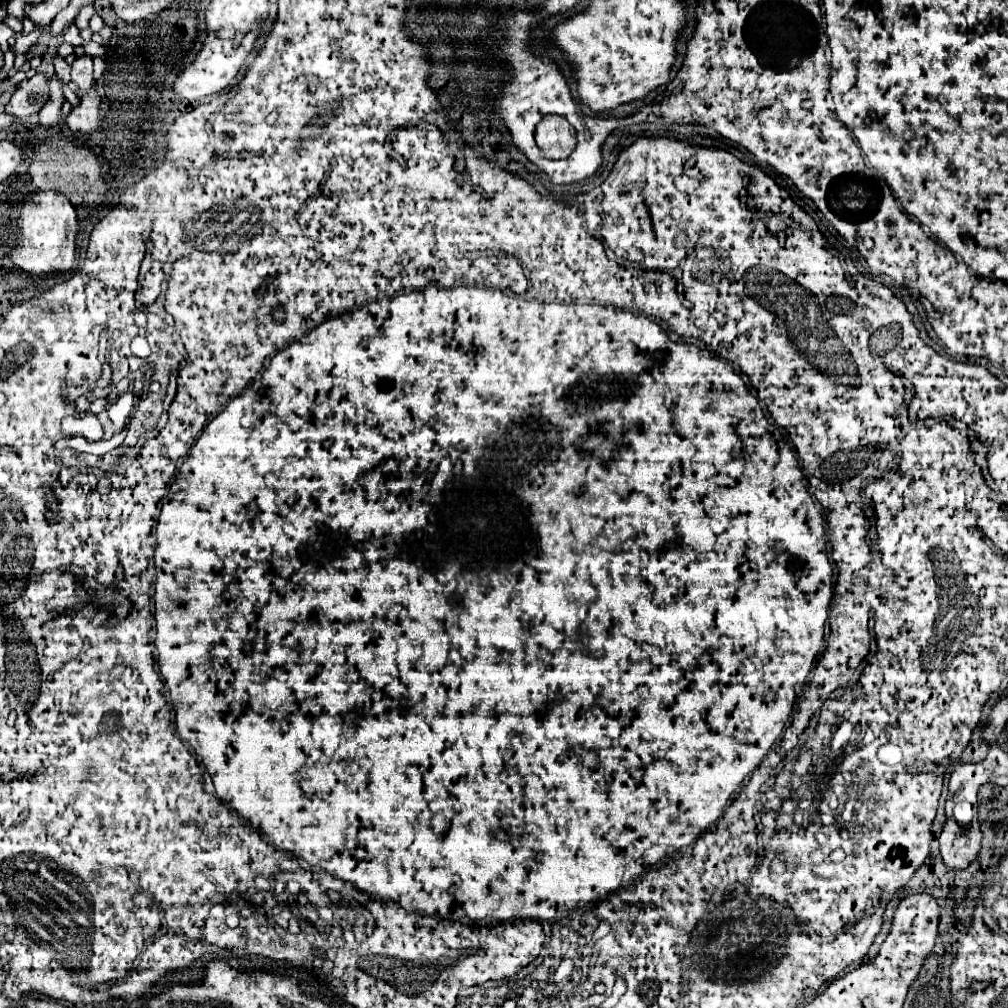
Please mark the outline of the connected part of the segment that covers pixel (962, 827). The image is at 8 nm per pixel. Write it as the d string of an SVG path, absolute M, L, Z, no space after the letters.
M952 809L946 811L948 821L940 833L940 855L950 869L966 869L978 855L982 833L976 817L958 821Z

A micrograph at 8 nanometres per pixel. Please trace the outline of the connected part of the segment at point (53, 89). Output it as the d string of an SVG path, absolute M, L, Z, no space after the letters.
M52 75L48 85L50 85L50 97L44 103L44 107L40 109L40 125L46 129L54 129L62 121L62 115L60 115L60 107L64 103L62 81L56 75Z

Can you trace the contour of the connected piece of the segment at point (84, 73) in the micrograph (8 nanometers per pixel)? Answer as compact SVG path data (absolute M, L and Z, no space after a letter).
M80 55L76 57L76 61L72 63L72 81L78 87L80 93L88 91L94 87L94 79L92 79L92 57L90 55Z

